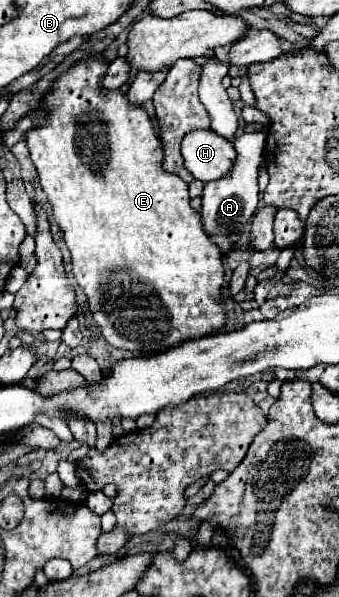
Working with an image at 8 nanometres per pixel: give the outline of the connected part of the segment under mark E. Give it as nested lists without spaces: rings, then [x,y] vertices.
[[[93,55],[93,57],[87,57],[79,63],[75,63],[67,73],[63,73],[55,81],[51,93],[45,97],[45,101],[41,105],[49,111],[45,123],[39,123],[35,127],[35,131],[29,131],[25,141],[27,141],[31,159],[37,167],[37,173],[39,173],[39,185],[45,191],[47,201],[51,203],[53,217],[63,231],[67,249],[71,251],[73,277],[77,279],[79,287],[85,291],[87,303],[91,305],[93,319],[95,319],[101,335],[105,337],[107,343],[111,343],[117,349],[129,349],[129,351],[139,351],[139,353],[159,353],[159,351],[175,347],[183,341],[207,337],[207,335],[223,329],[225,307],[223,307],[223,301],[221,301],[221,287],[223,287],[225,267],[223,267],[223,259],[221,259],[221,249],[211,239],[205,237],[203,227],[201,227],[201,215],[195,213],[189,205],[187,183],[183,179],[179,179],[177,175],[161,169],[161,163],[163,163],[161,141],[159,141],[159,137],[153,129],[153,123],[147,117],[145,109],[131,105],[127,101],[127,97],[121,95],[121,91],[105,91],[101,87],[105,71],[107,71],[107,63],[101,61],[101,55]]]

